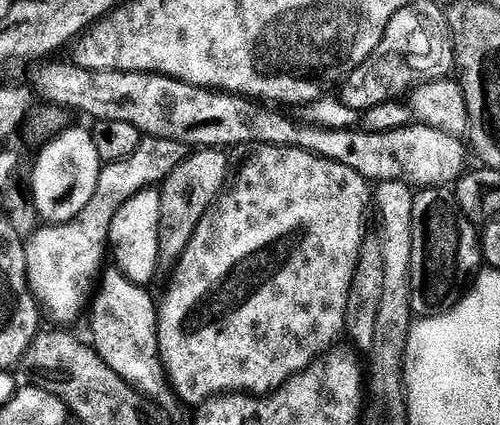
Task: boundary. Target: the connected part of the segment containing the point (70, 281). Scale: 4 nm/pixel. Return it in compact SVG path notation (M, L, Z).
M143 137L137 153L122 162L107 163L101 167L95 197L79 213L78 222L63 225L43 225L25 241L29 283L45 307L61 308L66 317L78 313L82 306L80 282L95 281L109 249L112 222L121 202L156 186L177 169L178 156L172 158L170 140Z

